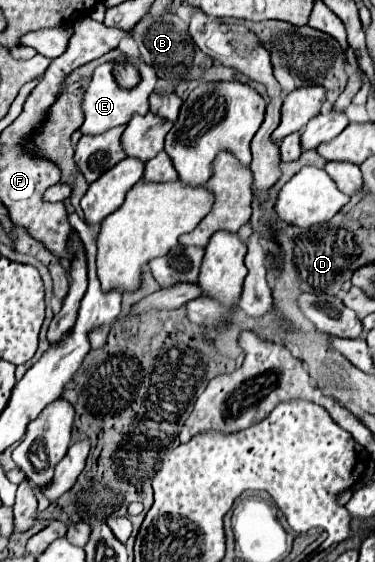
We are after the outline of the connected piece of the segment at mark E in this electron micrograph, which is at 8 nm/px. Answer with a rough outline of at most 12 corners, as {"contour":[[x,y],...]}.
{"contour":[[136,59],[140,85],[118,89],[114,63],[94,69],[82,97],[84,135],[148,113],[156,71]]}

